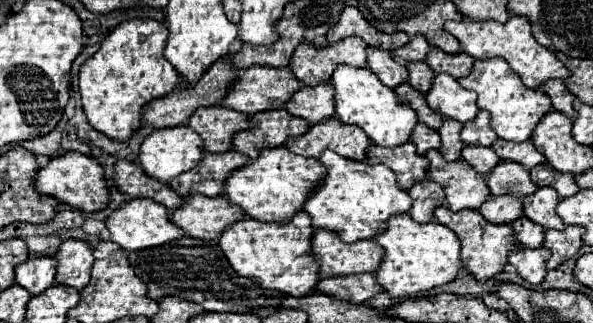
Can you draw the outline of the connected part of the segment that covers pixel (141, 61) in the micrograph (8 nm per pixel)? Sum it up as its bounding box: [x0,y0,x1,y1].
[79,20,177,142]

